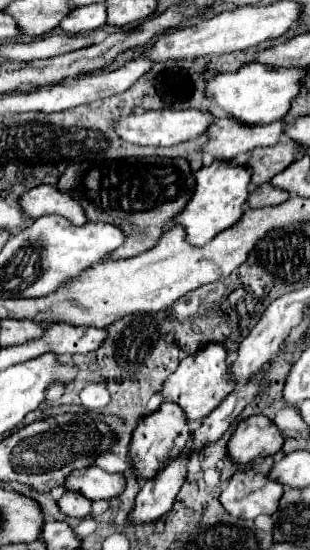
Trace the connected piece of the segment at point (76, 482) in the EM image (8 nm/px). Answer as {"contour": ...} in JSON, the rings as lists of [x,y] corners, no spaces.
{"contour":[[[98,466],[76,470],[66,478],[66,488],[84,494],[90,500],[110,500],[124,492],[124,474],[110,474]]]}

